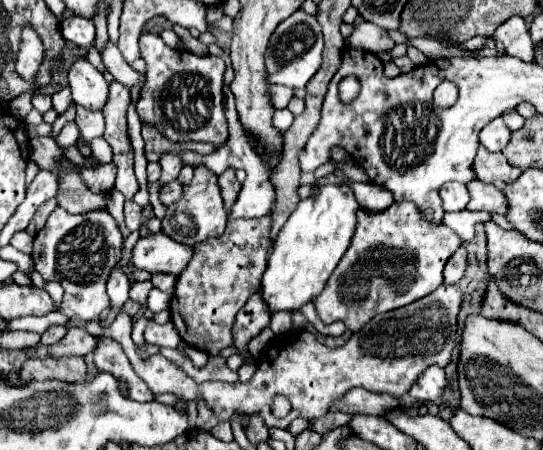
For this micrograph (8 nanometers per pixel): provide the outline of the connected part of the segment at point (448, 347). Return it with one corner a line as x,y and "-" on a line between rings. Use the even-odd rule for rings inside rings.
442,284
438,286
434,292
430,292
428,296
404,306
404,308
398,308
398,310
392,310
392,312
386,312
386,314
378,314
374,318
374,330
360,330
360,332
354,332
348,342
342,346
342,348
326,348
322,346
310,332
298,332
298,334
288,334
284,338
280,338
280,342
276,342
270,352
266,354
266,358
260,362
256,374
248,380
248,382
236,382
236,384
226,384
226,382
204,382
204,384
194,384
192,378
188,378
176,364
172,364
170,360
166,360
162,354
156,354
148,360
142,360
134,342
131,338
132,332
132,318
126,313
120,313
115,321
107,326
103,327
98,321
91,321
86,323
86,331
95,336
105,336
116,340
123,346
128,360
132,362
134,366
134,372
148,384
148,388
154,392
154,394
162,394
162,392
172,392
176,396
184,396
186,400
194,400
196,396
202,398
206,402
208,408
212,408
212,412
216,414
216,418
220,422
226,422
230,420
234,414
258,414
264,418
266,426
268,428
288,428
290,422
298,416
302,418
320,418
324,416
330,406
340,400
350,388
354,386
360,386
360,388
366,388
370,392
376,392
376,394
392,394
392,396
404,396
408,392
408,388
412,388
412,384
416,384
420,372
424,372
424,368
436,364
440,368
446,368
448,362
452,360
452,350
456,346
456,332
458,332
458,312
460,312
460,306
462,306
462,298
464,298
464,292
458,284
454,286
448,286
448,284
-
276,394
284,394
290,402
292,402
292,412
284,418
284,420
278,420
272,416
270,412
270,402

